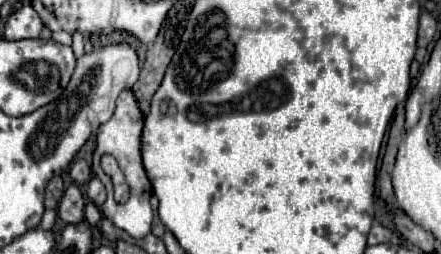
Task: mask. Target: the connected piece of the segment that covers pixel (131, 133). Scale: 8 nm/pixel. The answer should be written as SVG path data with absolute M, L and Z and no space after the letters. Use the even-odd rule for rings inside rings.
M130 90L120 92L118 100L116 100L116 110L112 114L112 118L102 124L98 128L96 134L96 150L94 150L94 174L102 180L102 184L106 186L106 202L102 204L102 216L106 216L116 228L128 232L132 238L144 238L150 232L150 224L152 224L152 208L150 208L150 196L152 196L152 186L150 180L146 176L146 170L142 166L142 156L140 156L140 136L142 136L142 126L144 126L144 114L138 108L138 102L134 98L134 94ZM102 154L112 154L118 160L118 166L126 178L126 184L130 188L130 198L124 204L118 204L114 200L114 190L112 190L112 180L110 176L106 176L102 170L100 162Z

